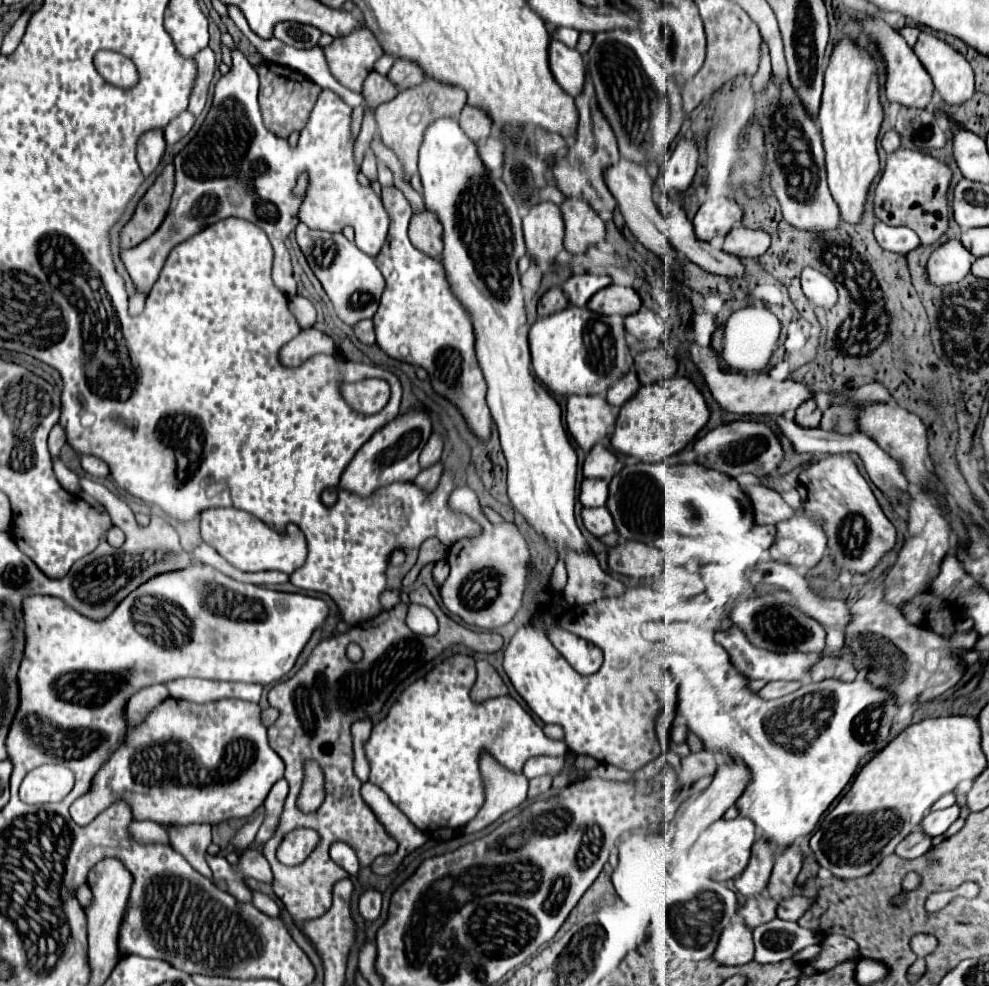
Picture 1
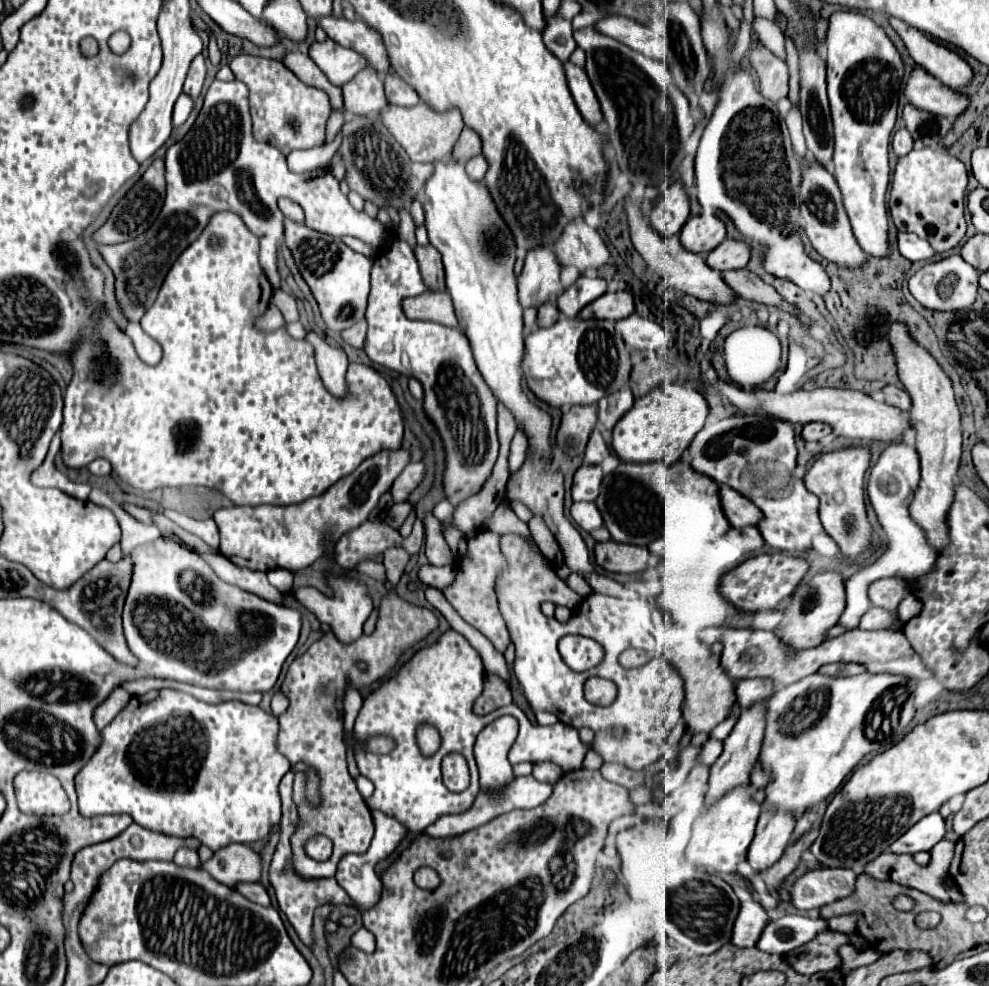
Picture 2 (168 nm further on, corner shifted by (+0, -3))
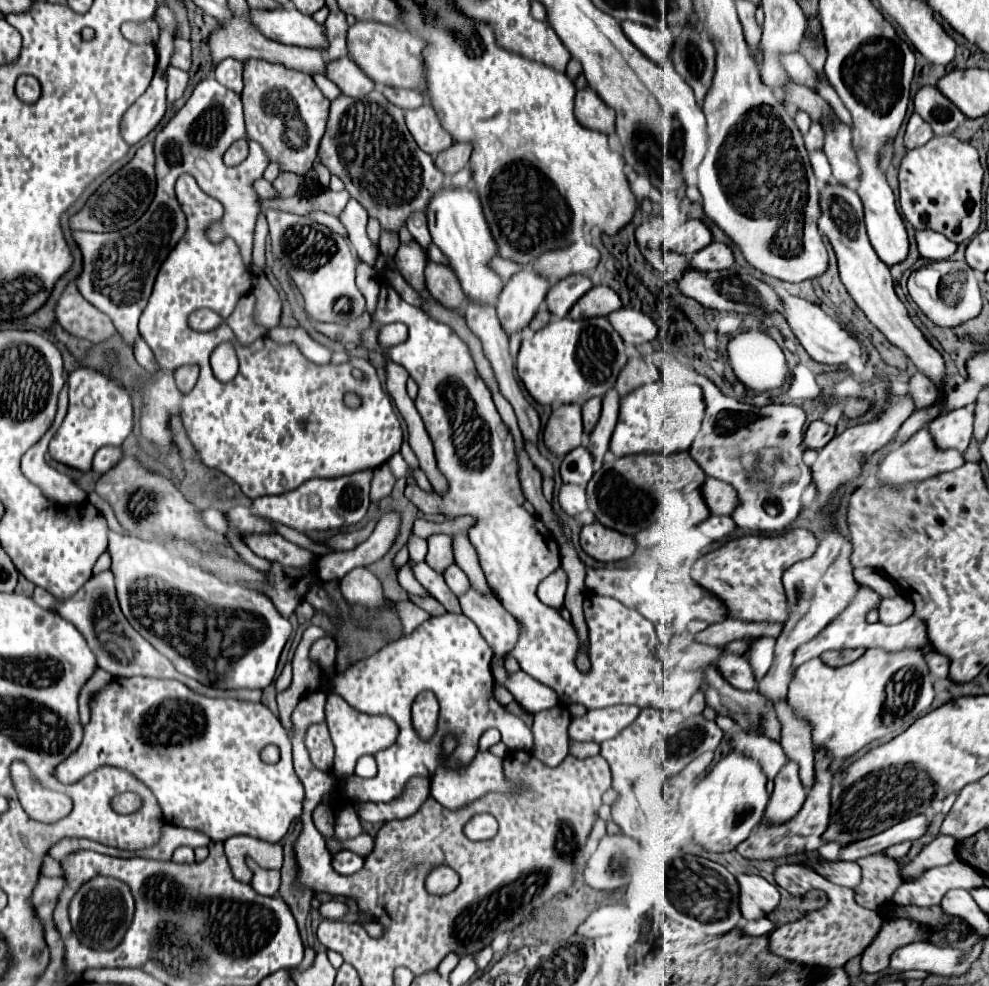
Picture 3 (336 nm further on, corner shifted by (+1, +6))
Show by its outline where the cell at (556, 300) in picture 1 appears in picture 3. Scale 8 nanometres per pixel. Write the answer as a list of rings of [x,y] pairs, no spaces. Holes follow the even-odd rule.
[[[542,305],[542,307],[538,309],[538,313],[534,315],[534,319],[530,321],[530,329],[532,329],[532,331],[542,329],[542,327],[548,323],[548,319],[550,319],[550,313],[548,313],[548,309]]]

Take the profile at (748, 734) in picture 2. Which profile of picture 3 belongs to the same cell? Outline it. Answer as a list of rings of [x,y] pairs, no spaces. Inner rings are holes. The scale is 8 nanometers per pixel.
[[[836,527],[822,529],[820,545],[814,553],[814,557],[800,561],[792,565],[784,573],[784,589],[788,595],[788,605],[790,605],[790,619],[784,623],[784,631],[776,639],[776,657],[774,663],[768,671],[768,675],[758,683],[758,691],[766,695],[772,703],[776,699],[782,699],[788,691],[788,683],[792,679],[792,657],[796,647],[802,643],[814,639],[854,597],[858,583],[852,577],[852,565],[850,565],[850,539],[842,535]]]

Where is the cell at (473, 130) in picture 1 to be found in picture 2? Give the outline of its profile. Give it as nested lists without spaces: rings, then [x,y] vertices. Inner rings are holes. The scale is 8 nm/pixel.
[[[465,126],[459,140],[457,140],[457,144],[455,144],[455,148],[453,148],[453,158],[469,160],[469,158],[473,158],[481,152],[481,146],[483,146],[483,142],[477,136],[477,132],[473,132],[471,128]]]

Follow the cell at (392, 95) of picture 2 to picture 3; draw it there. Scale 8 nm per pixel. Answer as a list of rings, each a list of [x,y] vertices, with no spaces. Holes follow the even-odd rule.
[[[382,87],[382,93],[386,95],[386,99],[390,99],[390,103],[394,103],[400,109],[414,109],[420,107],[424,103],[424,97],[420,95],[420,91],[414,89],[396,89],[396,87]]]

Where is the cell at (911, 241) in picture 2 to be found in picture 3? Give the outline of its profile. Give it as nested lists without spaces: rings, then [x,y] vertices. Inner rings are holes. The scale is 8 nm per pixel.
[[[930,229],[916,231],[916,241],[918,241],[920,255],[930,259],[930,261],[950,259],[958,249],[958,243],[954,243],[954,241],[946,239],[944,235],[938,235],[938,233],[930,231]]]

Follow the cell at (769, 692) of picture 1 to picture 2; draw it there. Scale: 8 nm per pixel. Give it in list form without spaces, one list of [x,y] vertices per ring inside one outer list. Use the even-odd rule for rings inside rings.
[[[751,678],[751,680],[739,680],[735,694],[737,694],[737,702],[743,710],[751,708],[757,702],[763,702],[767,698],[771,698],[775,692],[775,684],[767,678]]]

